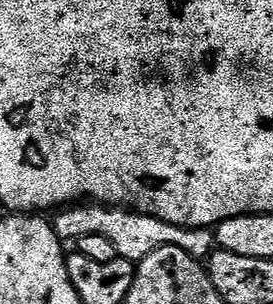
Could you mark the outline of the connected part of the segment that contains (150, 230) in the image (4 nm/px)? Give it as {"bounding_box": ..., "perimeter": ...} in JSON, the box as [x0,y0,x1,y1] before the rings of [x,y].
{"bounding_box":[54,203,214,263],"perimeter":[[[72,203],[61,208],[56,215],[54,228],[61,242],[76,243],[82,235],[106,235],[106,239],[114,243],[116,255],[133,263],[139,263],[146,255],[150,255],[150,251],[167,245],[182,247],[182,251],[197,259],[207,258],[214,248],[214,233],[211,228],[188,229],[184,225],[168,223],[127,207],[113,207],[105,203]]]}

